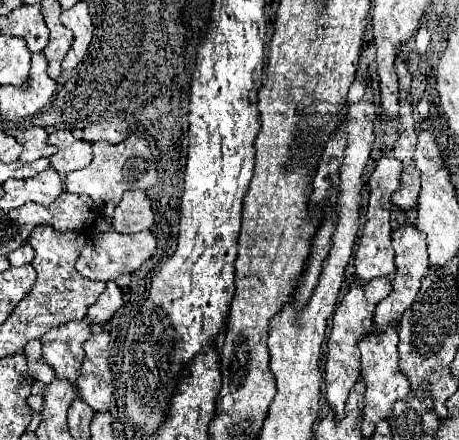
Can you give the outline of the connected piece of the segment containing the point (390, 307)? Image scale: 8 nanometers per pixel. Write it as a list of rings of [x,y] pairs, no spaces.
[[[402,225],[396,231],[392,231],[392,247],[396,251],[396,273],[392,279],[392,293],[378,303],[376,313],[374,313],[374,323],[378,331],[384,331],[388,325],[398,323],[402,313],[412,305],[412,301],[418,295],[420,289],[420,279],[424,277],[428,269],[428,253],[426,253],[426,235],[416,229],[416,225]]]

